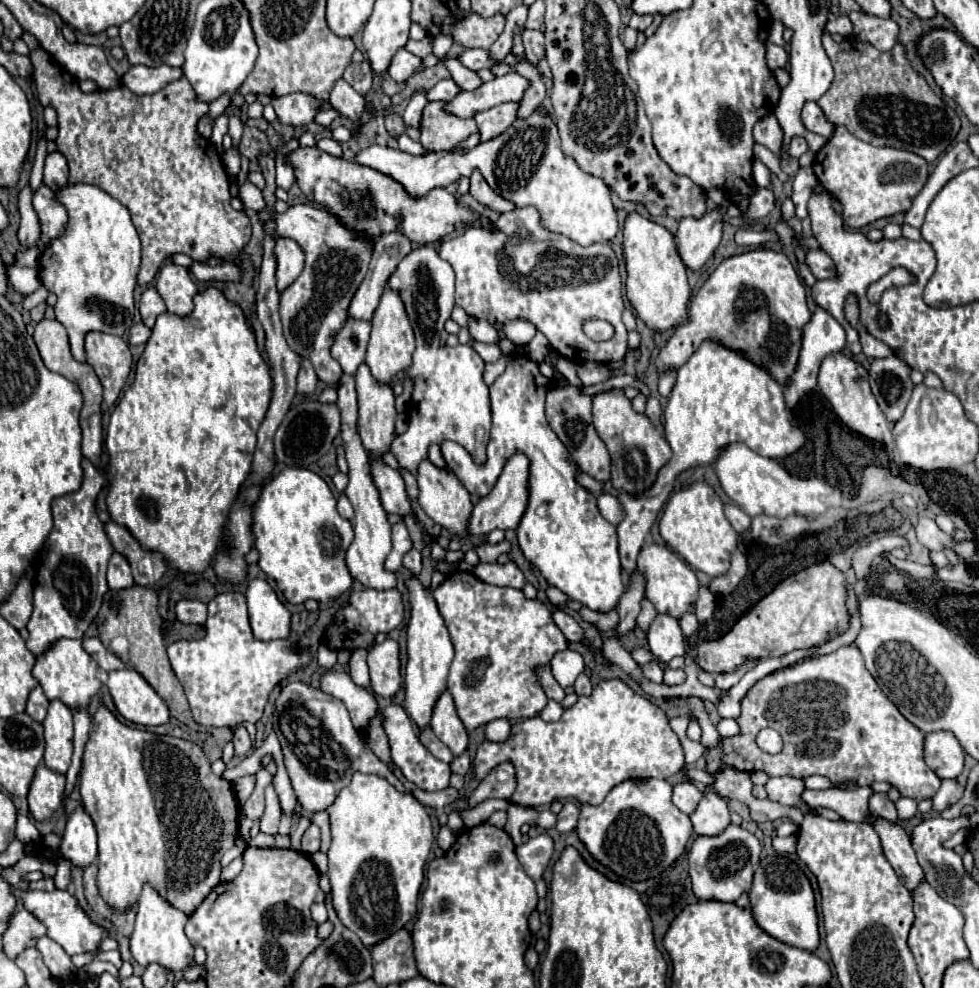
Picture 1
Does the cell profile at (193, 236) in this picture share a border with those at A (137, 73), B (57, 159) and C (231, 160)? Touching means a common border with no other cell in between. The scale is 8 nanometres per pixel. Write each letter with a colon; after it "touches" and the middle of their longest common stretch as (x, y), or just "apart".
A: touches (153, 92)
B: touches (67, 163)
C: touches (224, 166)

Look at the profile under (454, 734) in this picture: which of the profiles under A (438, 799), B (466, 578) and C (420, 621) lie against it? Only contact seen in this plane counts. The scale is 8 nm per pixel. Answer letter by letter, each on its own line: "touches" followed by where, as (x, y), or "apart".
A: apart
B: touches (456, 710)
C: touches (434, 705)

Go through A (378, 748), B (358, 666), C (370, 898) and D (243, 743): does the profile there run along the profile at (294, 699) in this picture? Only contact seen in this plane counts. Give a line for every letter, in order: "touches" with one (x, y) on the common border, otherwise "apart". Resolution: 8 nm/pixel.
A: touches (374, 752)
B: apart
C: touches (367, 773)
D: apart

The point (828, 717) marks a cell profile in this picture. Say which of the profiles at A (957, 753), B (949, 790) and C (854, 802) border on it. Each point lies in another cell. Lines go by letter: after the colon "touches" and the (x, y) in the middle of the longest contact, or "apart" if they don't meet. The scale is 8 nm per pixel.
A: touches (926, 762)
B: touches (938, 788)
C: touches (860, 786)

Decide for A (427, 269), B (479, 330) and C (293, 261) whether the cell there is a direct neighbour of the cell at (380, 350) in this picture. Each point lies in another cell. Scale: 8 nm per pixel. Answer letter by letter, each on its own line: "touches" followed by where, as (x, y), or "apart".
A: touches (411, 327)
B: apart
C: apart

